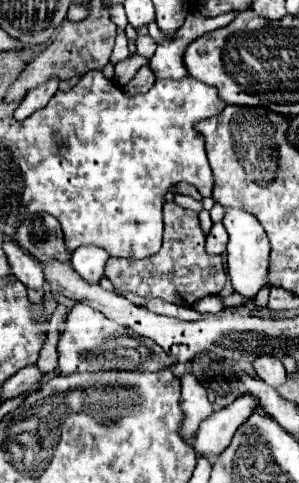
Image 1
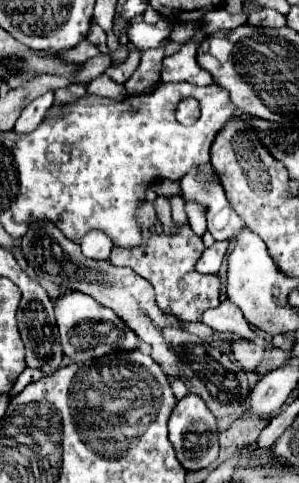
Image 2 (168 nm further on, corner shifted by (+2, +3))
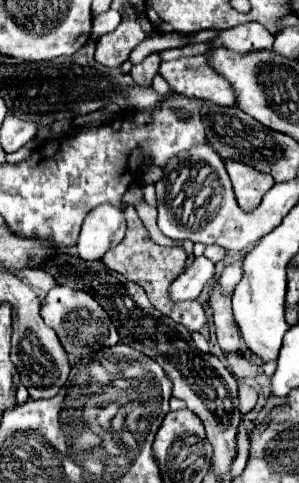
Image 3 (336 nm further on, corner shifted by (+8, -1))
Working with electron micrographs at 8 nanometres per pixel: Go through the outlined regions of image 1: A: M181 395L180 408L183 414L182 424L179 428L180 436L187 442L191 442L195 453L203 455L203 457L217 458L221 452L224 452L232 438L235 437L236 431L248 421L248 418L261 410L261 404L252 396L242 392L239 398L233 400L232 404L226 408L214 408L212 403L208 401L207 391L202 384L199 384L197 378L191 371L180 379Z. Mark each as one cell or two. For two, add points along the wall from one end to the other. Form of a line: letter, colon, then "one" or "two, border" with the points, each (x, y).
A: two, border (214, 408), (210, 415), (199, 425), (191, 442)

